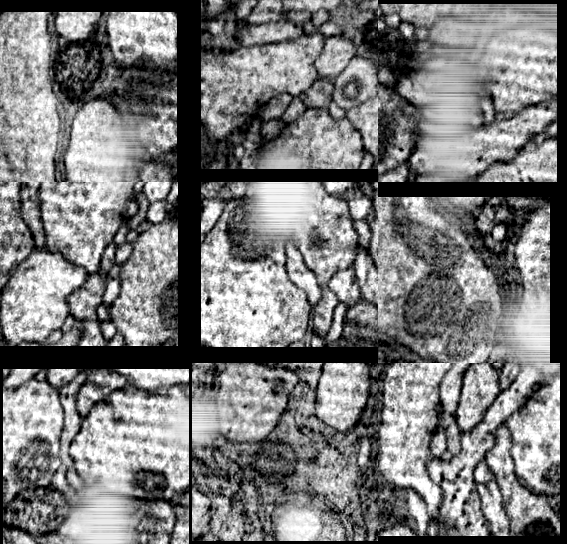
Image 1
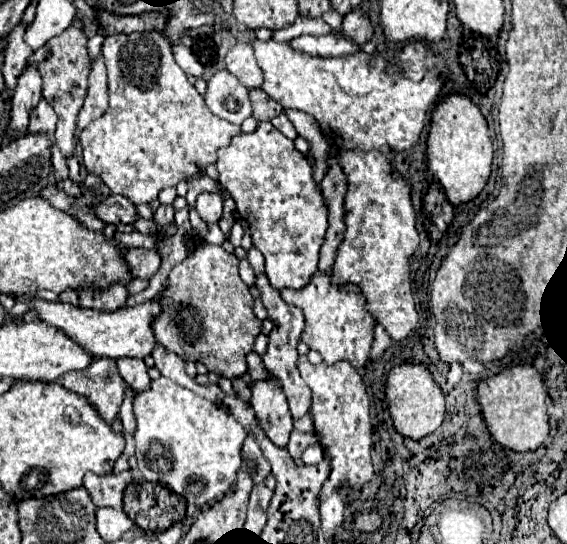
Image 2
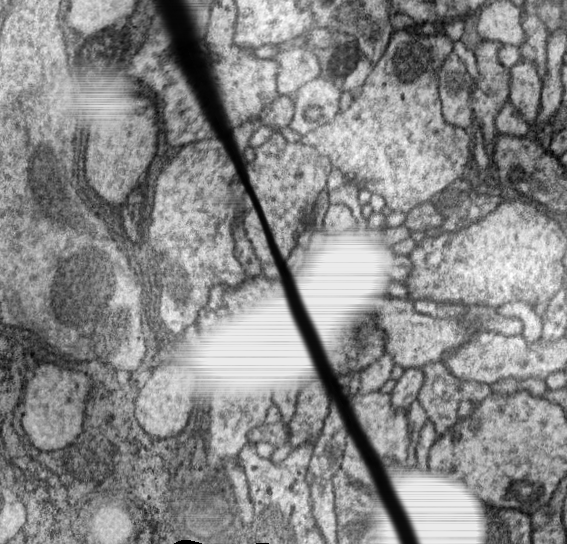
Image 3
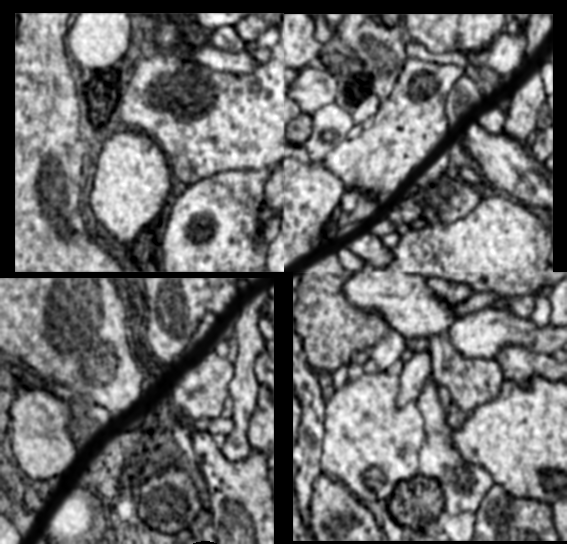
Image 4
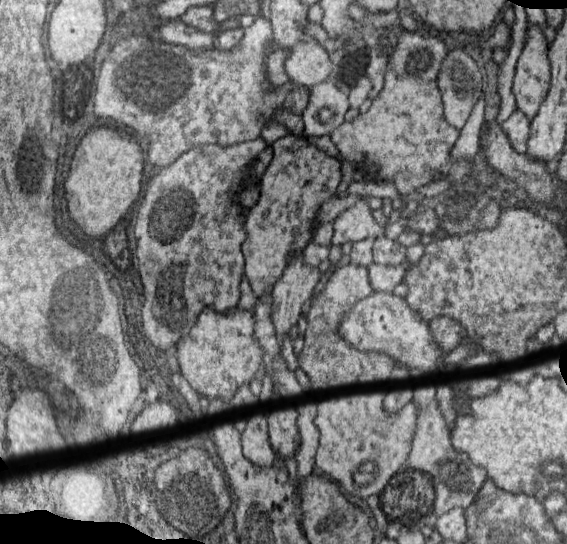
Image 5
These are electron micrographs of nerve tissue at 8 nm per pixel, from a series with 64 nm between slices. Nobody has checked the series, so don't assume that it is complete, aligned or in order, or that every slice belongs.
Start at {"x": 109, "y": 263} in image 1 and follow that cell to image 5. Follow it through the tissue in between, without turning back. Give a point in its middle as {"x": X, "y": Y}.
{"x": 314, "y": 254}

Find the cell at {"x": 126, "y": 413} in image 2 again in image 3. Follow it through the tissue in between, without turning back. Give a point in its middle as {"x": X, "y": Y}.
{"x": 418, "y": 418}

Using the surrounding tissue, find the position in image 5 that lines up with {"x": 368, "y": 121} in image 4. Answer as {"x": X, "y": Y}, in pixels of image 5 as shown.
{"x": 369, "y": 99}

